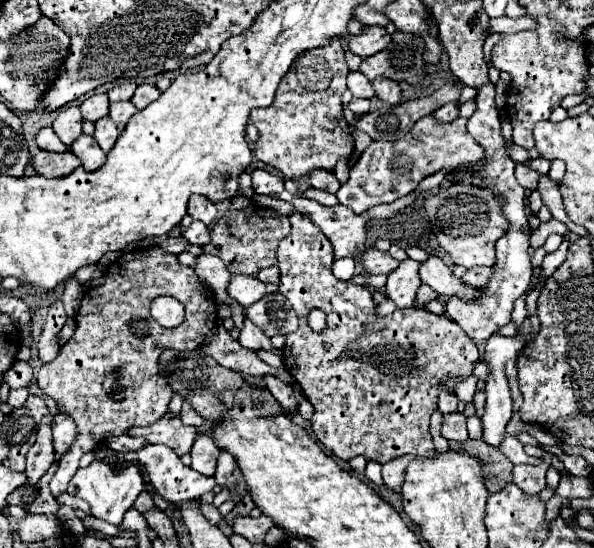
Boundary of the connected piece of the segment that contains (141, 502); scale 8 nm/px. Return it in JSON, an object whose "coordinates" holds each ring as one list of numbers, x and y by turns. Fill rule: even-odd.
{"coordinates":[[143,491,138,498,136,499,134,503,134,507,141,512,142,514,145,514,149,509,151,509,154,506,152,495,146,491]]}

